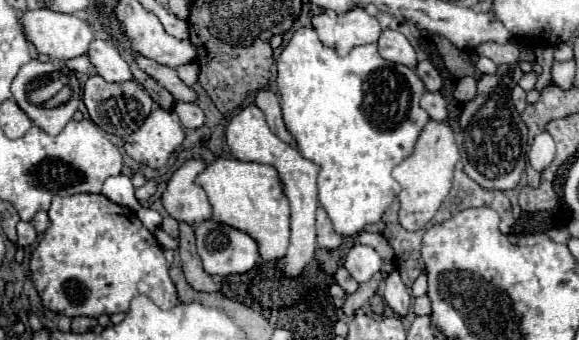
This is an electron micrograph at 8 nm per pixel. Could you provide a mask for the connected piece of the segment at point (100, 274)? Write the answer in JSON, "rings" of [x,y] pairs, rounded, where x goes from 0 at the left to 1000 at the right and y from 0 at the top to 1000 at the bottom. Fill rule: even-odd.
{"rings":[[[140,565],[126,576],[95,576],[85,612],[85,653],[85,671],[50,759],[57,841],[81,912],[116,935],[171,935],[174,924],[192,929],[199,918],[219,918],[226,876],[240,865],[257,871],[278,912],[292,912],[309,888],[306,853],[292,818],[292,776],[282,753],[282,729],[230,618],[192,594],[178,571]]]}

